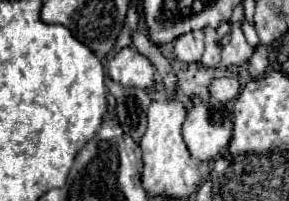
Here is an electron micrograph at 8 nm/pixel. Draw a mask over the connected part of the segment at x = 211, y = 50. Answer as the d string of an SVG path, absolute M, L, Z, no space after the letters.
M205 28L205 52L201 58L201 64L207 68L217 66L221 60L221 48L217 46L217 30L215 28Z

